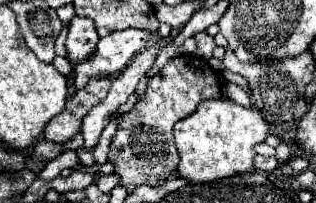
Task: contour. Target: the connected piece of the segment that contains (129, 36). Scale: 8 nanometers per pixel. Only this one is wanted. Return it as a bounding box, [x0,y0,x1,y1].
[74,28,154,88]

